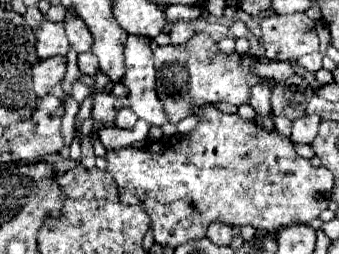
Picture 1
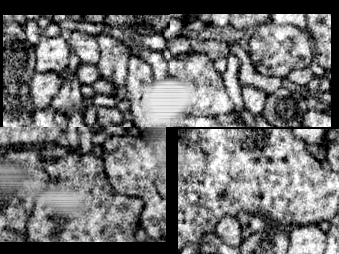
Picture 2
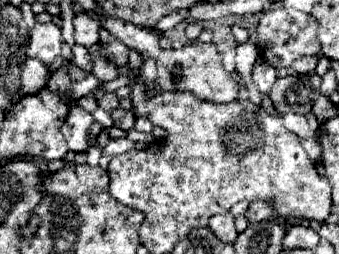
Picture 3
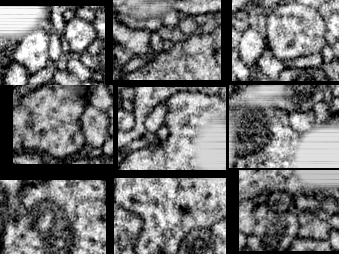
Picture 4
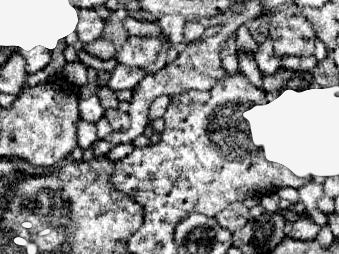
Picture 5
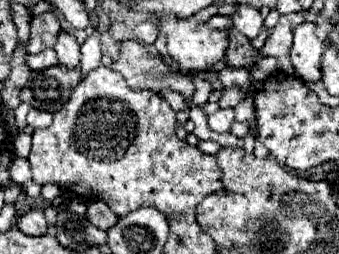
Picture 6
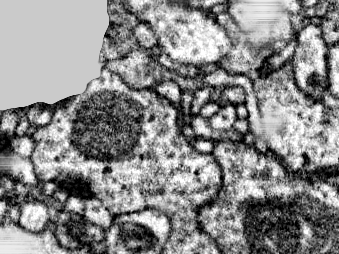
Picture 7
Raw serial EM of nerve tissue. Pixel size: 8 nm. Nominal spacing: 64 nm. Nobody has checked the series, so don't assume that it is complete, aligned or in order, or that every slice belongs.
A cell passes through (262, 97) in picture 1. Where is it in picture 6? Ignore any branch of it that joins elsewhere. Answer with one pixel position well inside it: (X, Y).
(68, 52)

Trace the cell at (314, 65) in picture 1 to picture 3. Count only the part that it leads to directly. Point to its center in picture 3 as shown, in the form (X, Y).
(307, 64)

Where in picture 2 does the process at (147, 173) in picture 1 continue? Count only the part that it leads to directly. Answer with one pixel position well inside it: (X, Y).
(227, 161)

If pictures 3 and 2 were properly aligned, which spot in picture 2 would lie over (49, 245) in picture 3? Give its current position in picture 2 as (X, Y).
(45, 232)

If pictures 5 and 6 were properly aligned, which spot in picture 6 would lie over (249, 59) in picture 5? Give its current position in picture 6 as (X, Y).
(89, 59)

